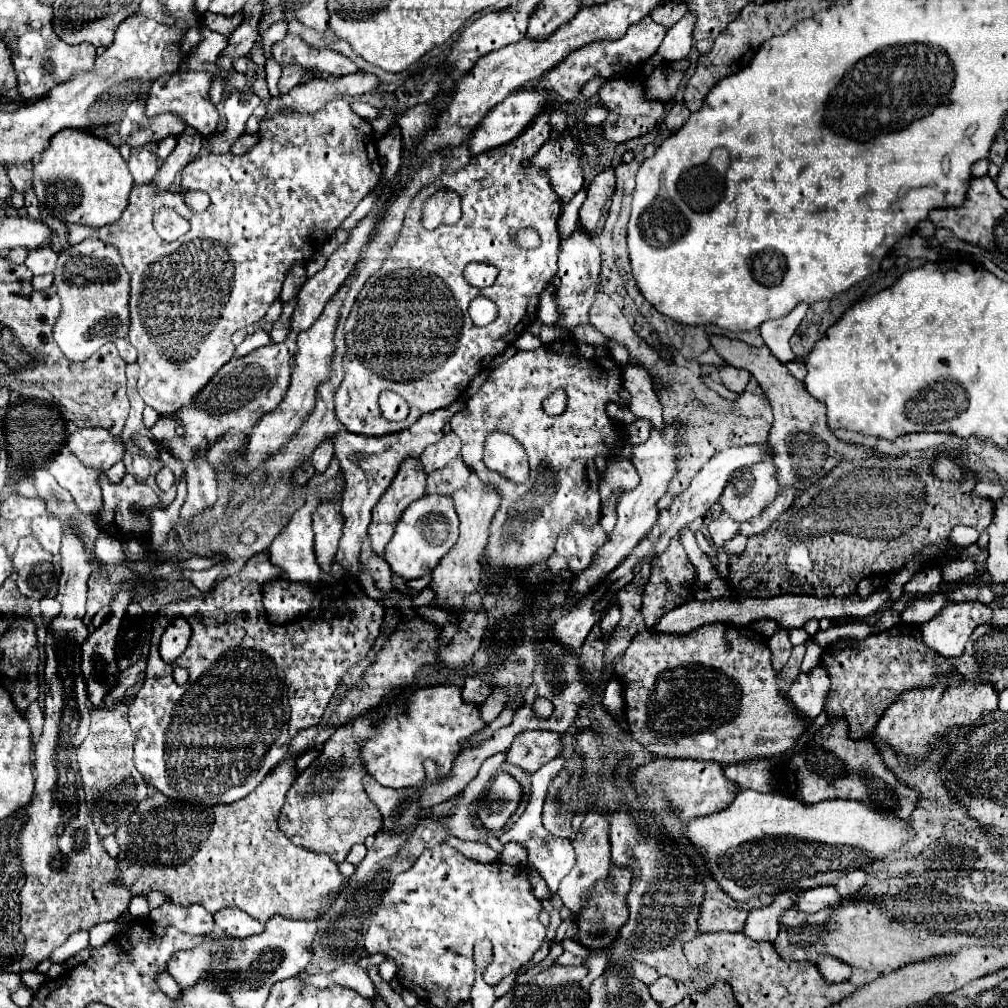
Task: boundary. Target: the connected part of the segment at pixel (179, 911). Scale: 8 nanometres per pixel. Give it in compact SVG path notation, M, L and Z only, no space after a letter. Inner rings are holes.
M165 901L159 907L151 909L149 917L159 927L173 925L189 935L201 935L201 933L213 931L213 915L199 905L183 907L183 905Z

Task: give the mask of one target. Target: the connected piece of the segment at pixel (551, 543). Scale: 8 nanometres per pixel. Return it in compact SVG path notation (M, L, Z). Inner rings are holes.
M565 337L565 339L559 339L559 341L549 343L549 345L545 345L545 347L541 345L539 349L533 349L533 351L517 351L511 359L503 361L503 363L489 375L489 379L481 385L481 389L479 389L473 397L469 397L467 407L465 407L463 411L459 411L459 413L455 415L455 419L449 421L451 429L453 429L453 431L459 435L459 439L463 441L463 447L461 447L461 457L463 457L463 461L465 461L467 465L473 467L473 471L479 475L479 479L483 481L485 487L491 487L491 489L493 489L495 493L499 493L499 497L501 497L501 505L499 505L499 509L497 509L497 513L495 513L495 517L493 517L493 521L491 521L491 527L489 527L487 549L483 549L483 557L481 557L481 563L483 563L483 565L495 567L497 573L501 573L505 567L523 567L523 569L527 569L527 567L533 567L533 565L545 565L547 559L555 553L555 539L559 537L559 531L567 529L567 525L571 525L571 523L583 523L583 525L587 525L587 527L593 527L595 523L599 523L599 519L601 519L601 501L599 501L599 493L597 493L599 475L597 475L597 471L595 471L595 467L593 467L593 457L599 455L599 453L601 453L601 455L613 455L613 451L615 451L615 449L613 449L613 443L615 443L617 439L621 439L619 423L613 421L613 419L609 419L607 413L605 413L605 403L607 403L607 401L621 403L621 399L619 399L619 383L621 383L621 367L611 359L611 355L607 353L605 347L595 347L595 345L589 345L589 343L583 343L583 341L575 341L575 339L571 339L571 337ZM557 389L563 389L563 391L567 393L567 407L565 407L565 411L563 411L561 415L551 417L551 415L547 415L545 409L543 409L543 399L547 399L547 397L549 397L551 393L555 393ZM491 433L507 433L507 435L511 435L513 439L517 439L517 441L525 447L525 453L527 453L527 457L529 457L529 471L531 471L531 475L529 475L529 479L527 479L525 483L517 485L517 483L513 483L513 481L509 481L509 479L503 479L499 473L495 473L495 471L491 471L491 469L485 467L485 463L483 463L483 449L485 449L485 439L487 439Z

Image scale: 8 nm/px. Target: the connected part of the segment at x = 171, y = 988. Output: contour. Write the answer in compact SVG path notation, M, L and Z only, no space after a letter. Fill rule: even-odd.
M163 975L161 979L159 979L159 987L171 997L171 999L175 999L181 991L179 991L179 985L175 983L175 979L171 977L171 975Z

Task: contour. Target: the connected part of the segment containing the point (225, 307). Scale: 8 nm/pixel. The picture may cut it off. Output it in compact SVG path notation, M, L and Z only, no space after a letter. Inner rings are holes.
M331 101L327 103L327 107L315 111L315 113L293 113L293 111L281 111L277 113L275 117L271 119L265 119L261 123L261 129L259 129L259 143L255 147L251 147L247 153L243 155L233 155L233 153L225 153L225 155L215 155L211 151L201 151L199 157L195 161L191 161L185 169L183 169L183 179L181 179L181 187L183 189L197 189L197 191L203 191L211 197L211 205L207 207L207 211L203 213L191 213L185 203L183 203L183 197L181 193L169 193L169 191L153 191L153 183L149 185L139 185L139 187L133 187L131 191L131 197L129 197L129 205L123 213L123 217L117 221L117 223L111 223L111 225L105 225L99 229L99 239L105 241L105 243L111 243L113 247L119 249L121 253L121 261L125 265L125 269L129 271L131 275L131 327L129 327L129 341L131 345L139 351L139 367L141 367L141 373L139 373L139 383L137 383L137 389L139 389L139 395L143 397L143 401L153 407L157 413L161 415L171 415L175 411L179 411L181 407L189 405L191 399L195 397L197 391L201 391L205 387L205 383L219 371L221 365L225 365L233 355L235 355L235 347L231 343L231 335L241 329L241 327L247 327L255 321L259 321L267 309L271 307L271 303L279 297L279 291L281 291L281 285L287 277L287 273L293 269L293 265L305 265L309 263L313 257L315 257L315 251L329 239L329 235L333 235L341 223L351 215L351 211L357 207L357 203L369 193L373 191L379 181L381 181L381 161L377 157L377 145L375 145L375 137L373 137L373 127L369 121L357 117L349 103L347 101ZM159 207L175 207L191 225L191 229L179 237L177 241L163 241L161 237L157 237L155 229L153 229L153 213L159 209Z

